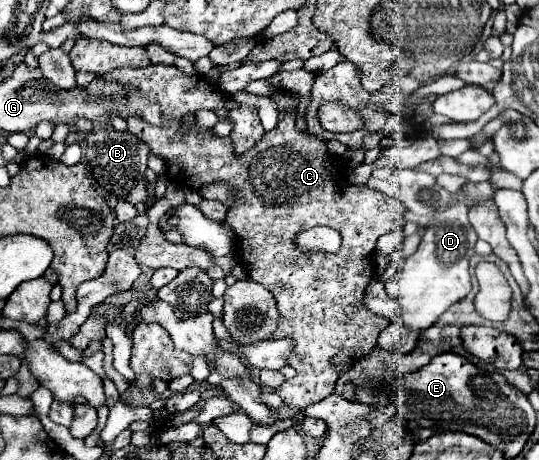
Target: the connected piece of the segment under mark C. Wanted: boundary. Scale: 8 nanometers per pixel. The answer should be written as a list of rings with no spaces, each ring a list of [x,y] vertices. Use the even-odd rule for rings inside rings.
[[[149,64],[145,68],[117,68],[113,72],[103,74],[101,78],[107,82],[121,82],[133,90],[139,90],[149,102],[157,102],[161,106],[159,110],[165,116],[165,122],[169,122],[167,126],[151,126],[137,116],[129,116],[125,118],[125,122],[127,122],[129,132],[135,132],[139,138],[143,138],[143,142],[149,144],[151,152],[165,160],[167,176],[171,182],[177,182],[189,188],[201,188],[211,182],[223,180],[237,188],[235,204],[227,212],[227,224],[233,226],[235,236],[237,236],[235,256],[247,268],[247,276],[263,284],[277,300],[279,320],[277,320],[273,338],[275,340],[291,338],[295,342],[291,354],[287,356],[287,364],[297,370],[297,376],[291,378],[291,382],[283,382],[275,392],[279,392],[285,406],[293,410],[301,410],[303,406],[329,396],[333,392],[333,386],[339,374],[345,368],[351,368],[357,360],[365,358],[375,346],[379,332],[389,324],[387,318],[377,316],[369,310],[357,310],[357,308],[361,308],[359,302],[365,296],[365,288],[373,276],[373,250],[375,250],[377,238],[395,228],[403,228],[405,224],[403,202],[397,198],[385,196],[377,190],[349,184],[345,176],[349,172],[347,162],[339,158],[331,158],[323,140],[315,140],[315,136],[305,136],[297,132],[295,112],[299,106],[299,98],[289,90],[277,90],[271,96],[279,112],[277,126],[271,132],[265,132],[265,136],[255,148],[243,154],[235,154],[231,138],[219,138],[211,132],[211,128],[207,130],[197,130],[195,126],[183,128],[183,116],[187,114],[195,116],[197,110],[215,112],[217,108],[223,108],[229,111],[238,107],[238,103],[233,98],[227,98],[219,88],[213,88],[213,84],[205,80],[205,76],[191,76],[191,74],[177,70],[175,66]],[[313,226],[329,226],[337,230],[343,236],[343,244],[339,252],[305,254],[303,250],[299,250],[295,246],[295,236],[301,230],[307,230]]]

